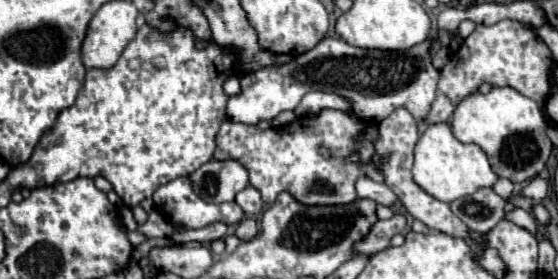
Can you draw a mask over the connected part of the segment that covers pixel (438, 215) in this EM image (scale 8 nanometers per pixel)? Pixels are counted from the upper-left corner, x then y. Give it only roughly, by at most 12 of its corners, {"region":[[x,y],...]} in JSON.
{"region":[[406,109],[378,123],[374,169],[406,211],[470,239],[450,205],[412,181],[418,129]]}

